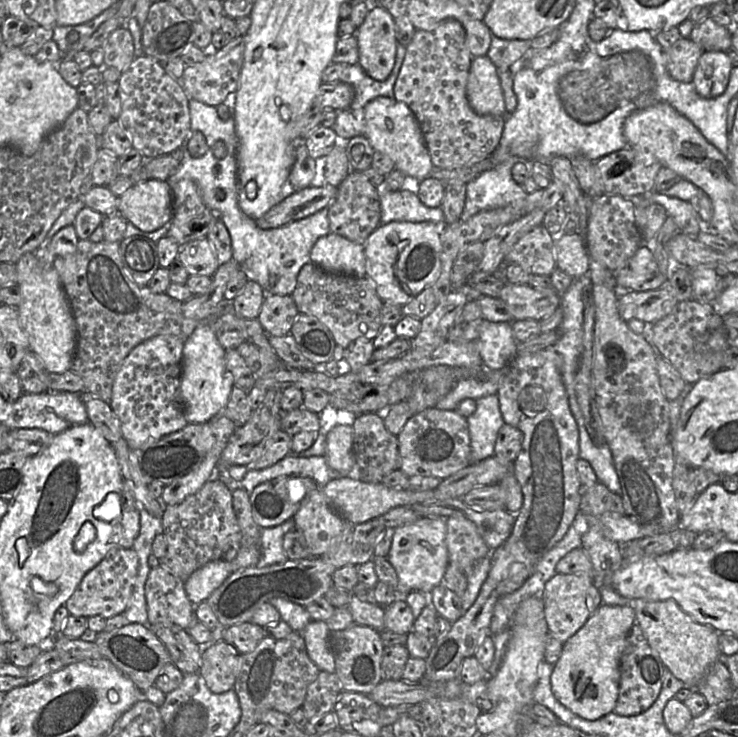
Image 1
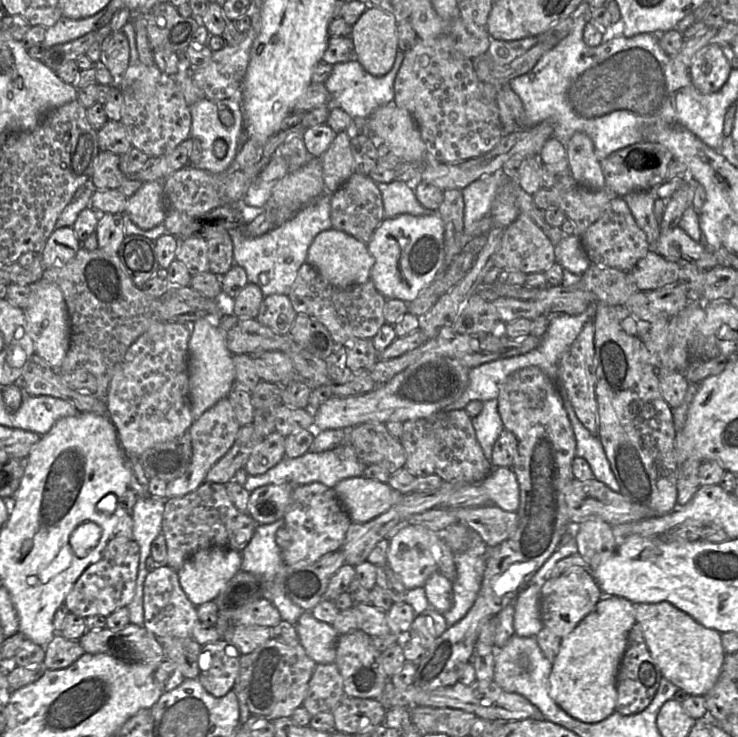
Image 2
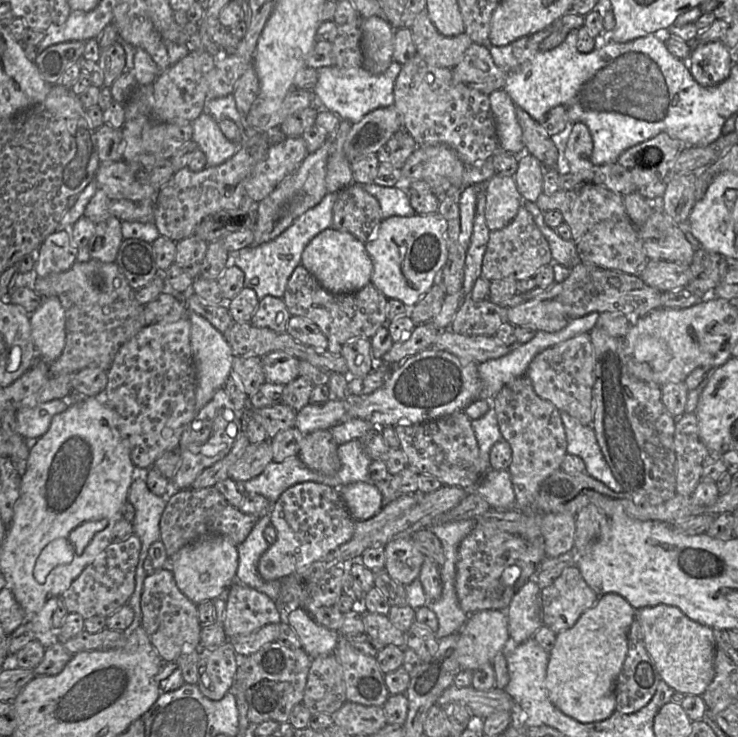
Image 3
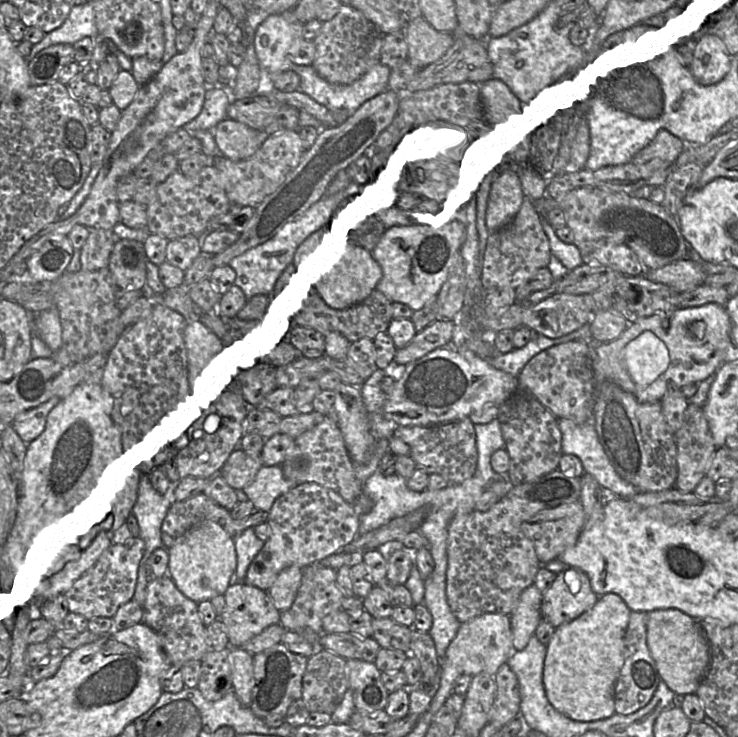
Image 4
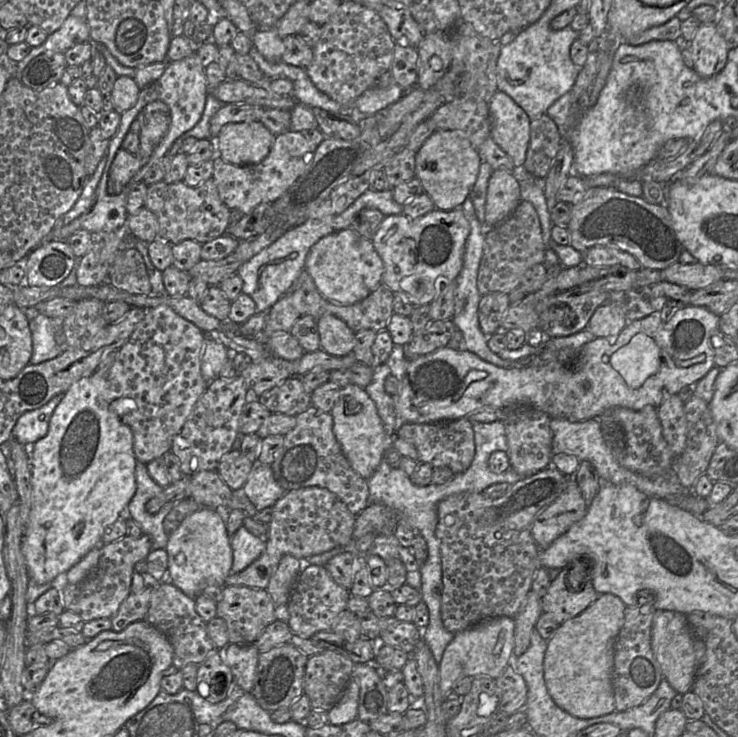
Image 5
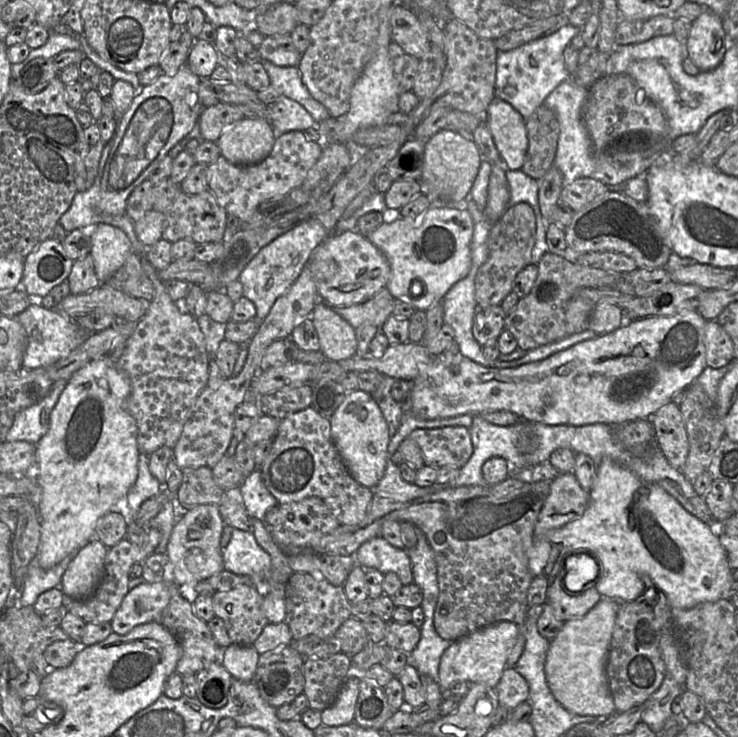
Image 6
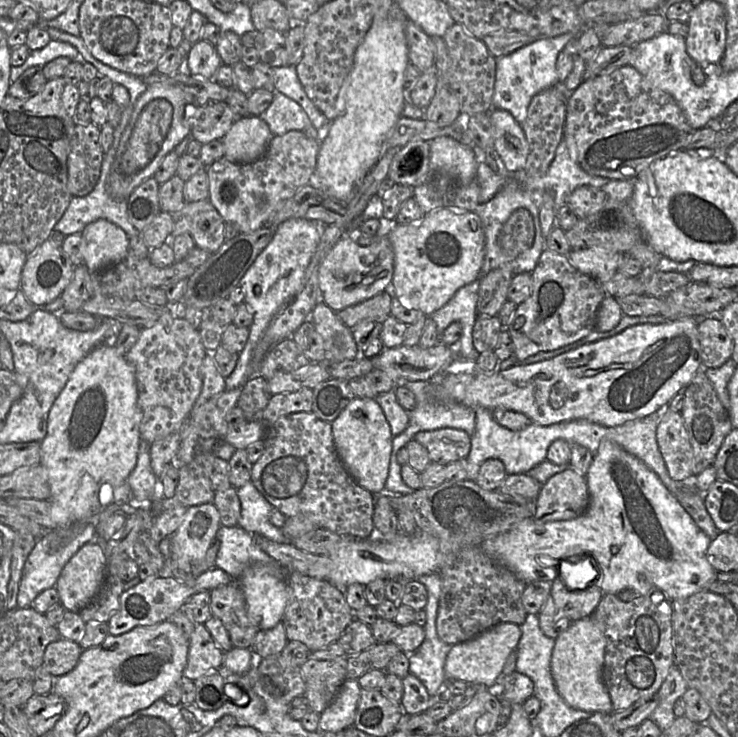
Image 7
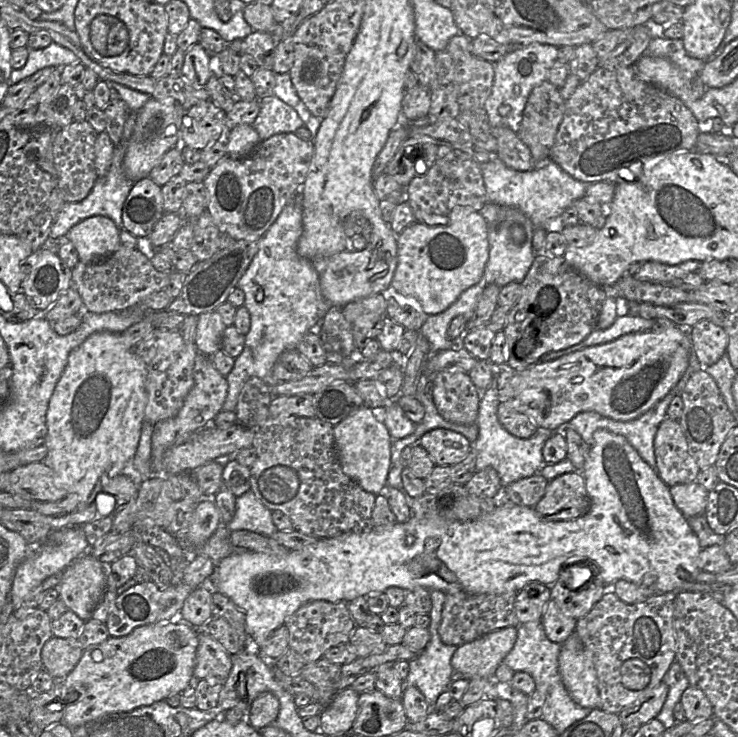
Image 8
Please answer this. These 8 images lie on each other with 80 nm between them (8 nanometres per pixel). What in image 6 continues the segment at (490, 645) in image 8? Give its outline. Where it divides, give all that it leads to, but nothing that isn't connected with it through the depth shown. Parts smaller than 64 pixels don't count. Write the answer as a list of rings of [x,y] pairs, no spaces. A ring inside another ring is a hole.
[[[501,621],[454,641],[441,657],[438,682],[441,689],[449,689],[458,681],[482,683],[495,688],[507,667],[508,656],[516,644],[520,630],[520,626],[513,622]]]

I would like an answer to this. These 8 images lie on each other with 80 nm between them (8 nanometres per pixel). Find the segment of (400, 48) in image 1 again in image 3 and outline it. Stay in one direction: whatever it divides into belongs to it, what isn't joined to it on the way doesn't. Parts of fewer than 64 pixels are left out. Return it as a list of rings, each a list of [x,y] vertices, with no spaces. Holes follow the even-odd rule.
[[[393,60],[387,70],[378,75],[370,73],[364,67],[319,67],[313,93],[319,98],[324,109],[338,115],[341,120],[348,120],[354,124],[369,112],[394,104],[394,84],[401,67],[400,63]]]

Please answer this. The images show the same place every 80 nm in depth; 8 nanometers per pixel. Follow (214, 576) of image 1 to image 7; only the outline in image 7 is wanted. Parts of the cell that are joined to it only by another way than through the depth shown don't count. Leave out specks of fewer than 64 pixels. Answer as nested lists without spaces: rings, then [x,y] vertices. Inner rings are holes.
[[[213,503],[188,507],[171,537],[171,554],[188,561],[204,558],[220,527],[220,515]]]

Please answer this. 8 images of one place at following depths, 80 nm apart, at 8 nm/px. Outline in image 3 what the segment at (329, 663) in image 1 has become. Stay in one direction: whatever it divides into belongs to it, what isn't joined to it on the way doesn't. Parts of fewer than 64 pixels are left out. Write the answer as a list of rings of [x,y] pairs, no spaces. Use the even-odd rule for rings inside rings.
[[[302,607],[290,610],[286,621],[296,632],[301,647],[311,659],[335,652],[341,636],[339,631],[320,625]]]

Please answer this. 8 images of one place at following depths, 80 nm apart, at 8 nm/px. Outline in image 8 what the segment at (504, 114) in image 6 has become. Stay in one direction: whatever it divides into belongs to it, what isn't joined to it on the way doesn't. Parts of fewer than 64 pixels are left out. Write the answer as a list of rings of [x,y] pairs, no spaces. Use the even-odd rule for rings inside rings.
[[[507,127],[492,129],[492,133],[498,144],[496,154],[507,167],[517,171],[530,171],[536,168],[529,147],[517,133]]]

